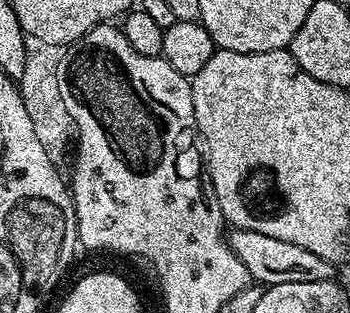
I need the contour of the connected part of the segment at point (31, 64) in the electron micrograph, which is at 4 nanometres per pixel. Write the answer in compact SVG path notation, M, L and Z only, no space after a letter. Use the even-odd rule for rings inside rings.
M25 35L24 46L26 54L30 59L25 62L23 76L17 85L22 103L32 121L33 132L36 133L37 140L41 143L49 160L53 160L56 165L62 165L69 148L74 147L77 136L76 124L73 116L69 113L69 108L65 107L65 100L61 97L61 90L57 85L56 68L60 64L61 57L64 56L66 47L55 44L47 44L36 37Z

